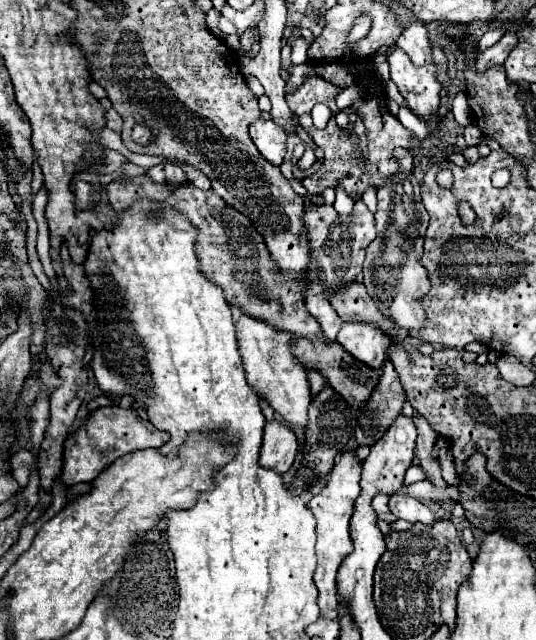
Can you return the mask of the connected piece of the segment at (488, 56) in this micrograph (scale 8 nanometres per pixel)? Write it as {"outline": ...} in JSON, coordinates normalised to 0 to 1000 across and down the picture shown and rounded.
{"outline":[[[961,47],[942,50],[938,59],[935,59],[927,69],[920,69],[916,75],[909,75],[905,81],[897,81],[897,84],[890,88],[890,109],[901,113],[901,109],[909,109],[912,103],[938,100],[938,97],[946,94],[950,81],[965,72],[965,66],[968,66],[968,63],[965,63],[965,50],[961,50]]]}

